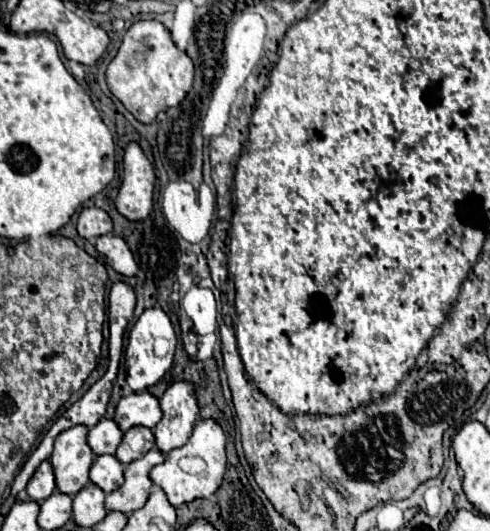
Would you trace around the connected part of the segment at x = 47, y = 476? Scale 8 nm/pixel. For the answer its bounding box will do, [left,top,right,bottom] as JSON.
[27,461,55,503]

